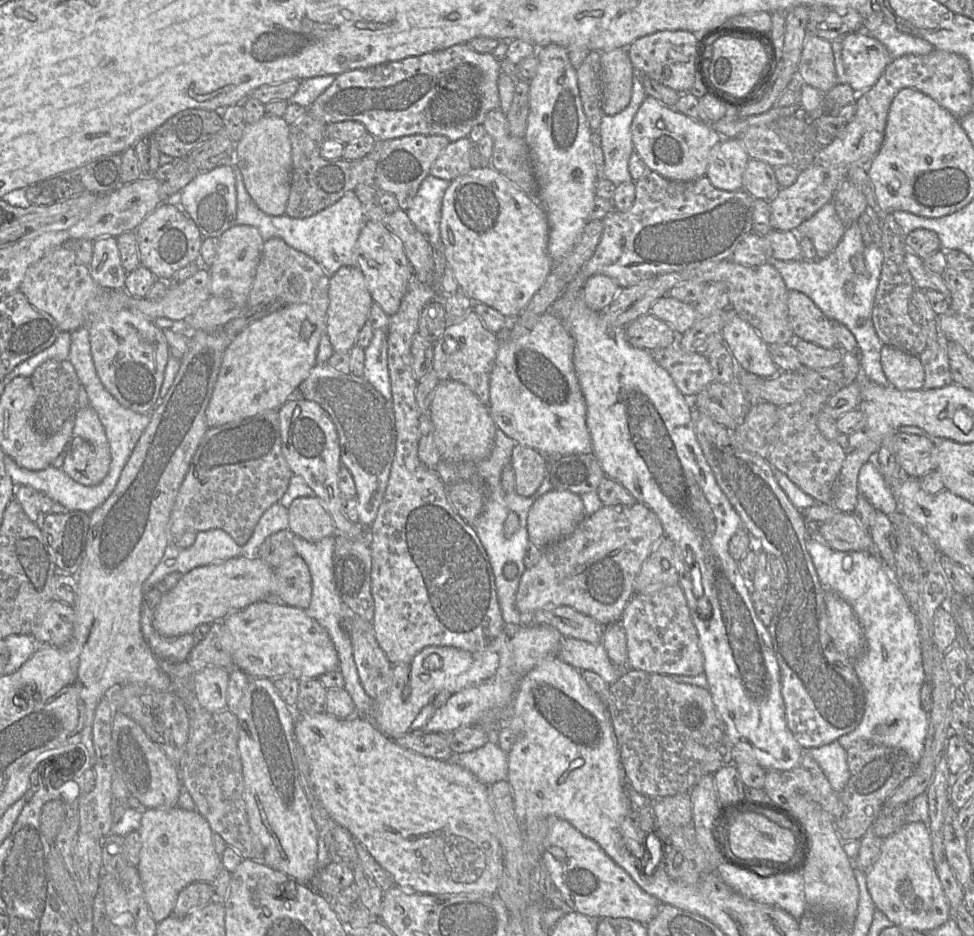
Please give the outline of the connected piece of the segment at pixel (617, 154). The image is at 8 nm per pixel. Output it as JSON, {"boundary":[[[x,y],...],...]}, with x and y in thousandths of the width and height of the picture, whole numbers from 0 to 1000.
{"boundary":[[[652,78],[645,113],[631,123],[620,122],[618,126],[614,142],[620,165],[620,188],[631,199],[650,193],[645,178],[651,162],[648,135],[663,103],[657,80]]]}

